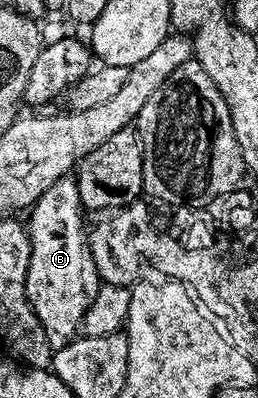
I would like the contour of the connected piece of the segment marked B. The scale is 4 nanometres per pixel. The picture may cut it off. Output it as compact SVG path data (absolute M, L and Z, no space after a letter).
M66 175L54 182L54 186L32 205L27 216L30 266L26 294L46 330L48 345L55 350L77 339L82 314L86 314L90 302L94 302L102 283L88 245L88 232L84 228L86 213L80 204L75 179Z

